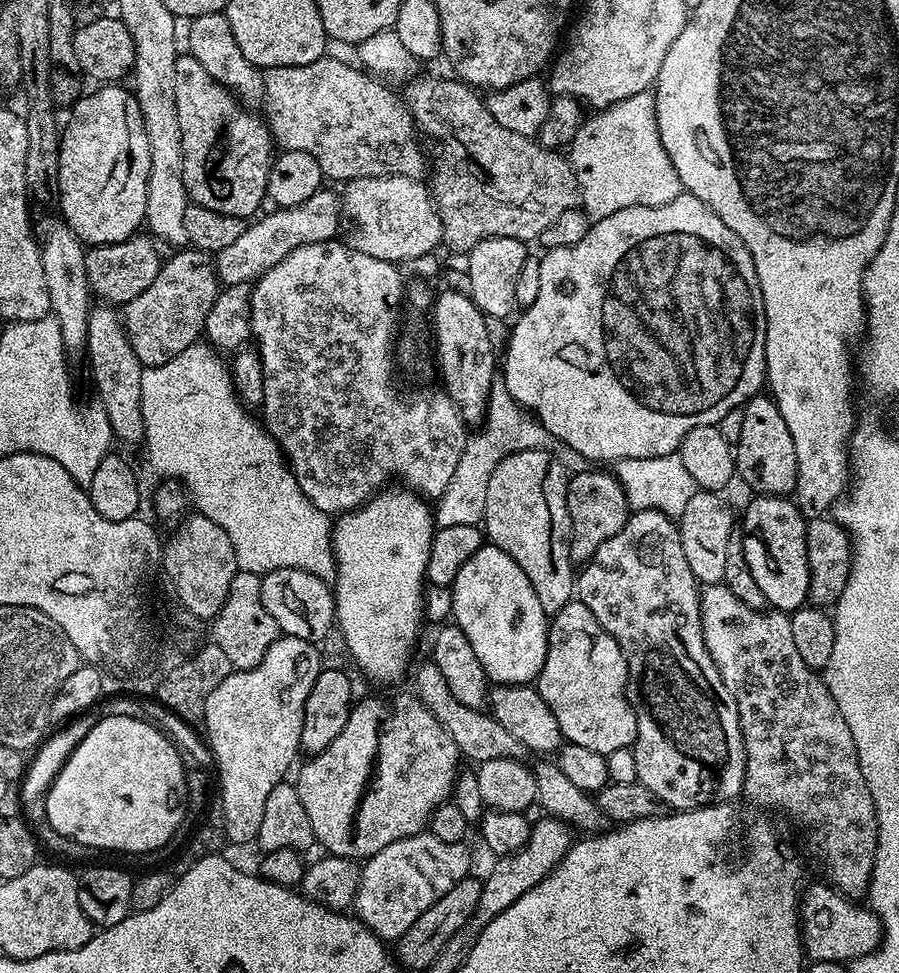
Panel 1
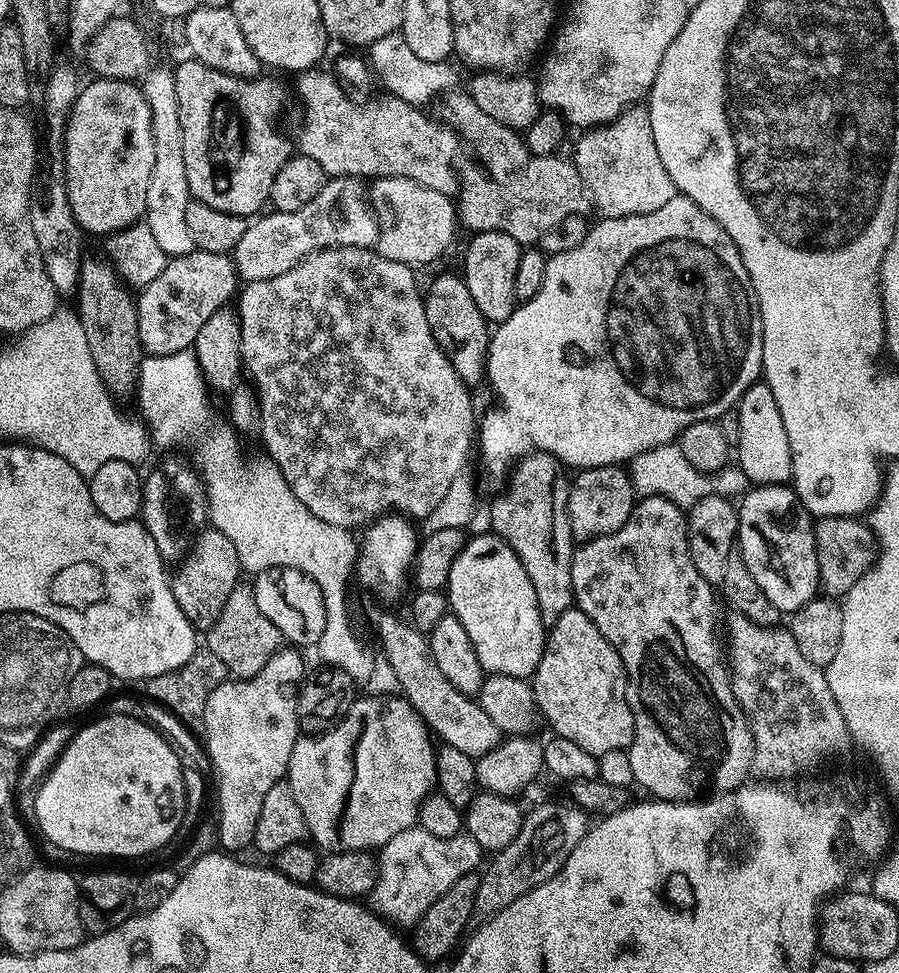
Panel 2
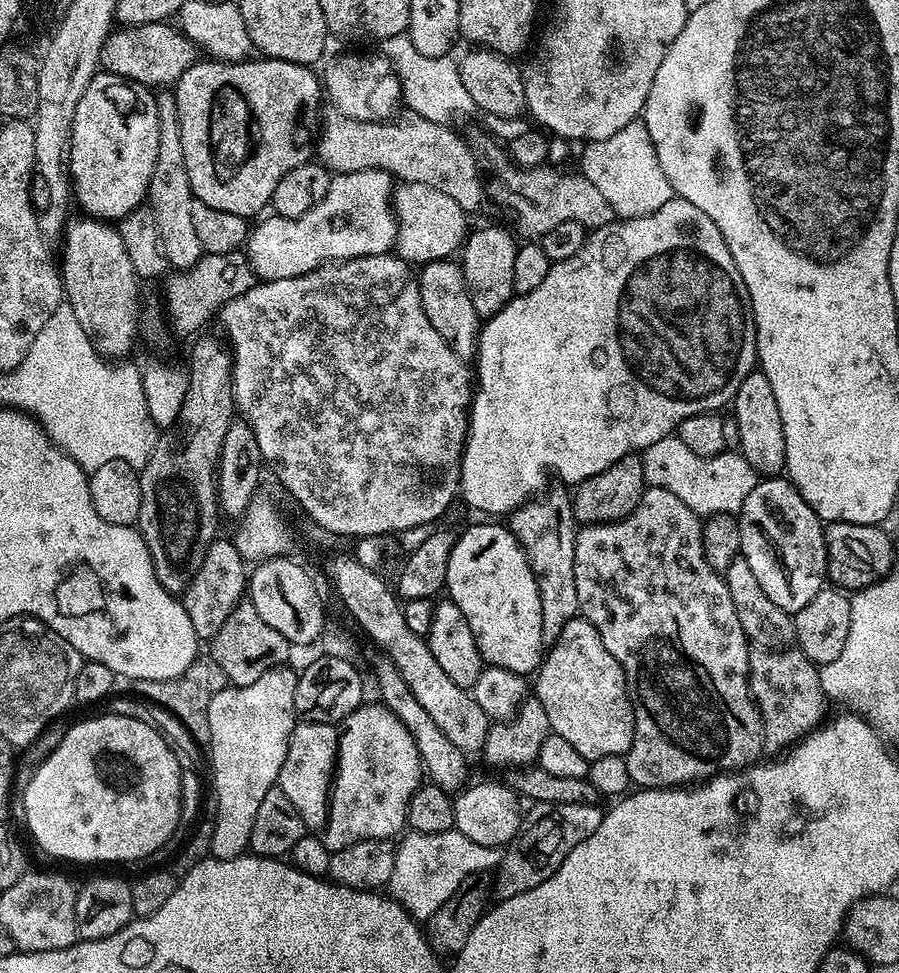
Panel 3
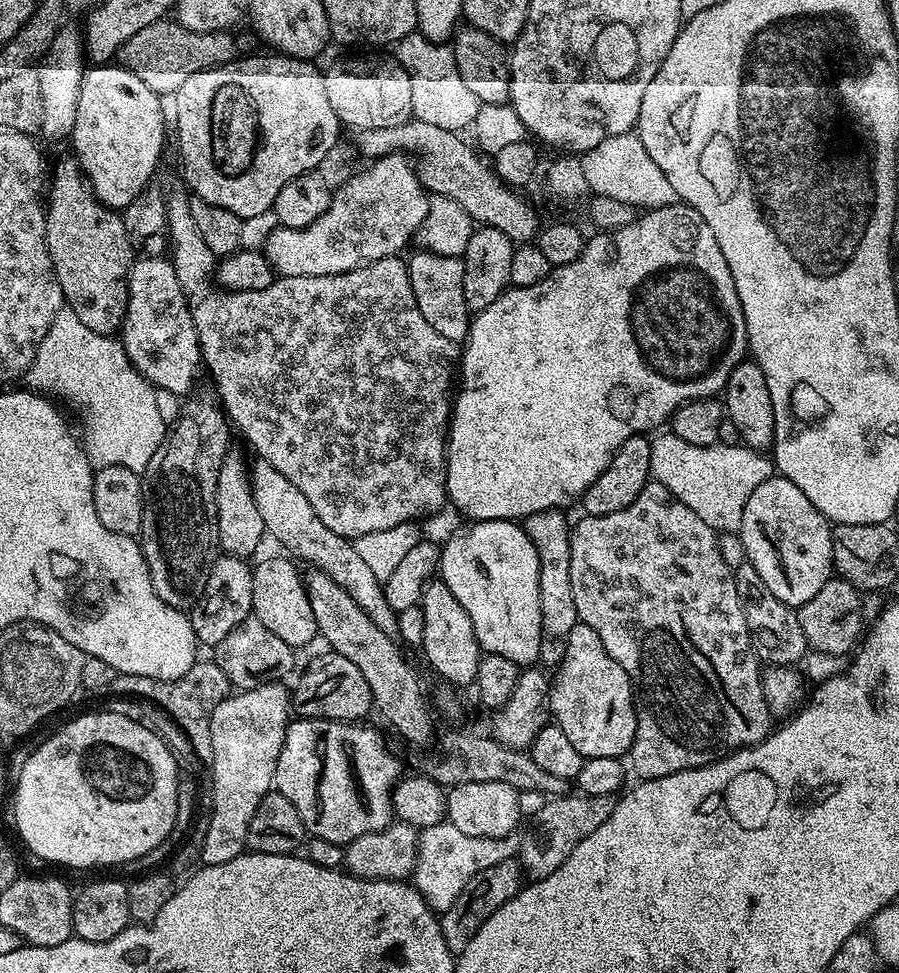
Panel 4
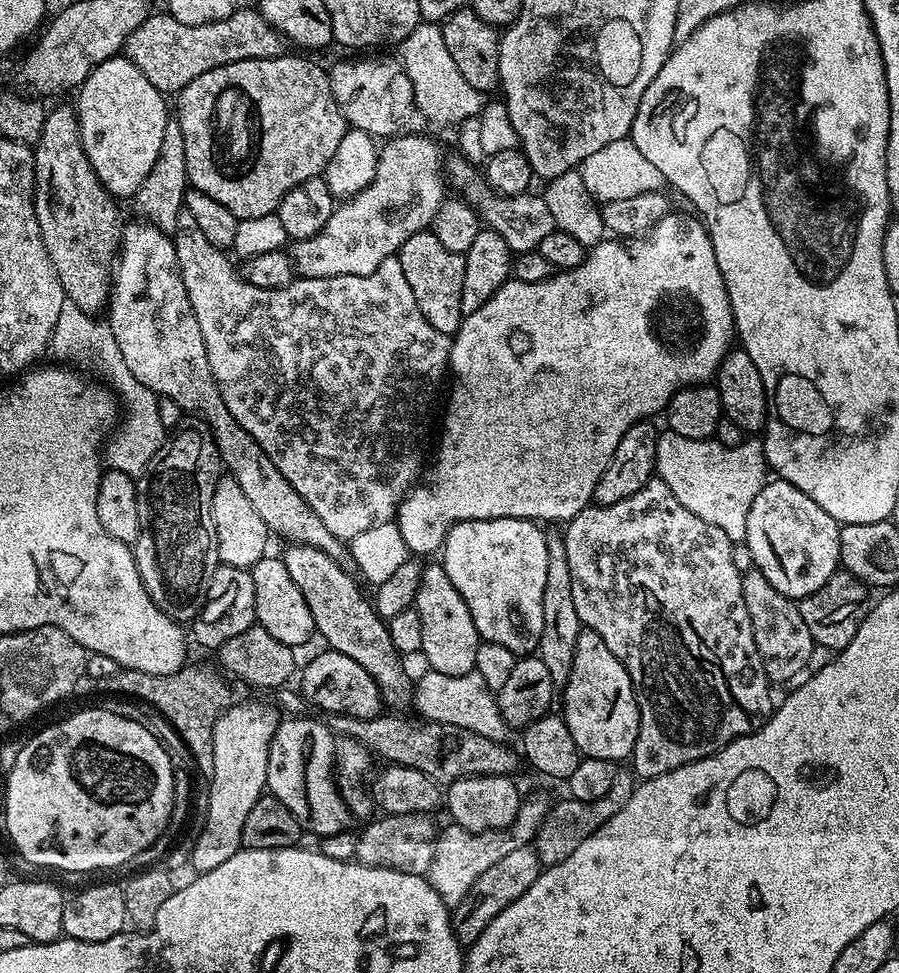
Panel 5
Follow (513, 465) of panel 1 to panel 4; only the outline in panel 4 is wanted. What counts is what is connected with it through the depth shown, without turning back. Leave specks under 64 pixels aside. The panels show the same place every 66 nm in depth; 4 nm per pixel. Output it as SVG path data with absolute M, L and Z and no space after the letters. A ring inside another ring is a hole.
M560 510L551 512L539 512L527 517L522 527L534 542L534 550L538 550L538 562L540 563L540 593L538 602L542 610L542 646L540 647L539 663L544 666L559 665L566 650L566 638L570 630L578 623L576 607L574 606L574 594L570 590L570 520L564 517Z

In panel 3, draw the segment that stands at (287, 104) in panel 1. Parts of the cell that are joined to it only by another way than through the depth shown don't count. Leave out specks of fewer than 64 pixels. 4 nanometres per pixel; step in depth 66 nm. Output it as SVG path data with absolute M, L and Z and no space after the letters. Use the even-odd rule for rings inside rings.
M332 110L328 116L325 115L322 120L322 127L318 133L318 160L323 164L325 168L331 170L333 173L339 174L341 172L353 172L354 170L382 170L383 172L389 172L391 175L400 182L407 182L409 184L421 184L422 186L430 186L434 190L442 190L442 194L450 194L450 198L454 198L454 202L458 202L458 206L462 206L465 213L473 214L479 210L483 204L486 204L486 184L482 179L482 168L478 163L478 156L475 151L470 147L469 141L464 140L456 132L451 132L448 124L439 124L438 122L432 122L431 120L416 116L413 114L397 115L395 119L386 119L380 121L358 121L354 118L346 117L343 113Z

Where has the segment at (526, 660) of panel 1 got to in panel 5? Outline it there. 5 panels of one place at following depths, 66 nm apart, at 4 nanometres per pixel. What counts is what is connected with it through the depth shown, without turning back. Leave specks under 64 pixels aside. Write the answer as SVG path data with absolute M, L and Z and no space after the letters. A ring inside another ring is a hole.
M518 518L462 520L452 525L442 549L446 574L450 574L454 590L462 594L481 641L498 642L498 646L517 654L535 653L542 638L542 590L546 586L549 537L540 528L535 520Z

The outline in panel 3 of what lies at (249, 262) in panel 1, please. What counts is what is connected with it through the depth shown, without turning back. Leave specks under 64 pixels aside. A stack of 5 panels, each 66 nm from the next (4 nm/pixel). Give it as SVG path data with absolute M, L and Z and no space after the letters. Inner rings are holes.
M382 170L341 172L333 175L326 198L322 198L318 206L306 210L302 218L295 220L274 215L261 219L259 223L257 228L255 225L248 233L246 255L261 281L298 278L302 274L310 274L323 264L353 260L359 256L383 256L396 243L398 221L394 211L394 177Z

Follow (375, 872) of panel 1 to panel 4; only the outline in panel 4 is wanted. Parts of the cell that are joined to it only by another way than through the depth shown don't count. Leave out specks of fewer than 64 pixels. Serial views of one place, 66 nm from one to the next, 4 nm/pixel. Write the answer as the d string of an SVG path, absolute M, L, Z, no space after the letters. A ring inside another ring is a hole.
M450 823L421 828L418 832L418 854L416 869L411 872L411 883L424 895L424 901L431 906L433 912L442 914L454 906L454 898L466 890L466 882L474 878L482 870L490 866L498 866L498 862L506 862L517 855L511 836L503 836L500 842L496 838L470 838L470 834L462 834L458 826Z

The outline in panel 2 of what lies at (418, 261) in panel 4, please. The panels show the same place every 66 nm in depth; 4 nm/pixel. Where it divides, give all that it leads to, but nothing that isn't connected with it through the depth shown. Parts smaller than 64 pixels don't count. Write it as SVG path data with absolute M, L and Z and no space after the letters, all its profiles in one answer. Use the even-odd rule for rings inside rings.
M444 272L434 277L423 297L426 322L430 322L430 330L446 358L450 358L450 366L454 366L458 378L462 378L462 382L469 386L483 381L488 366L490 324L478 306L474 306L474 298L470 298L470 290L466 290L463 275Z

